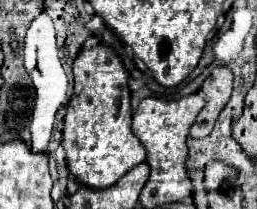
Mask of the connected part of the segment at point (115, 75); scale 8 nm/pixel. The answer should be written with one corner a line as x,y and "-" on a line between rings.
94,46
90,50
82,50
72,64
74,70
74,94
68,102
66,116
64,116
64,130
62,130
62,146
66,150
66,164
70,174
82,184
94,190
108,188
118,182
130,168
144,162
146,150
140,140
134,136
130,122
132,122
132,108
130,108
130,88
128,88
128,74
116,56
116,52
108,46

